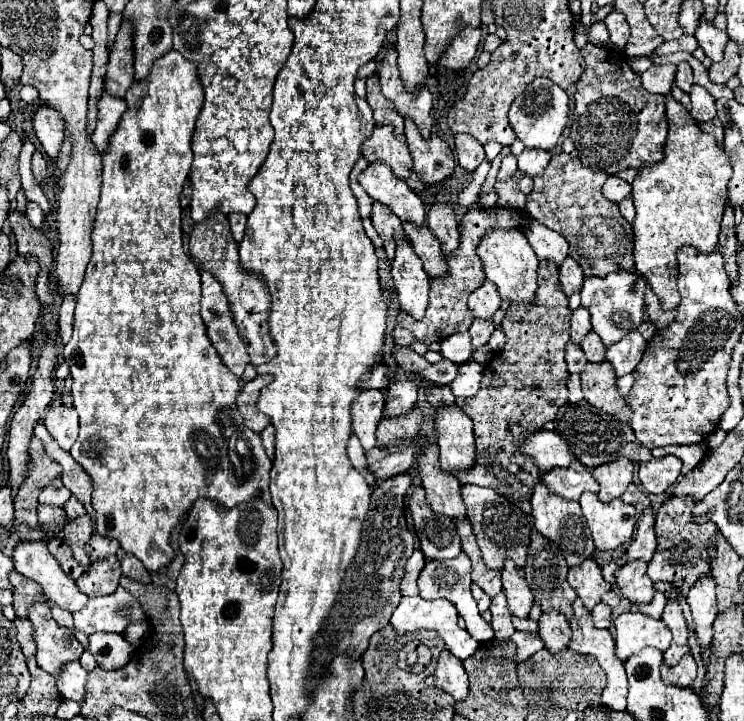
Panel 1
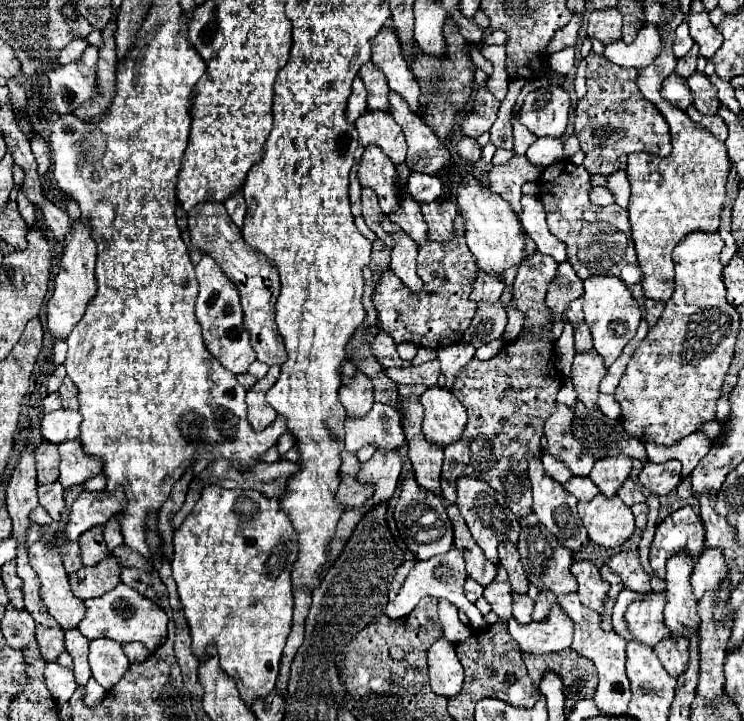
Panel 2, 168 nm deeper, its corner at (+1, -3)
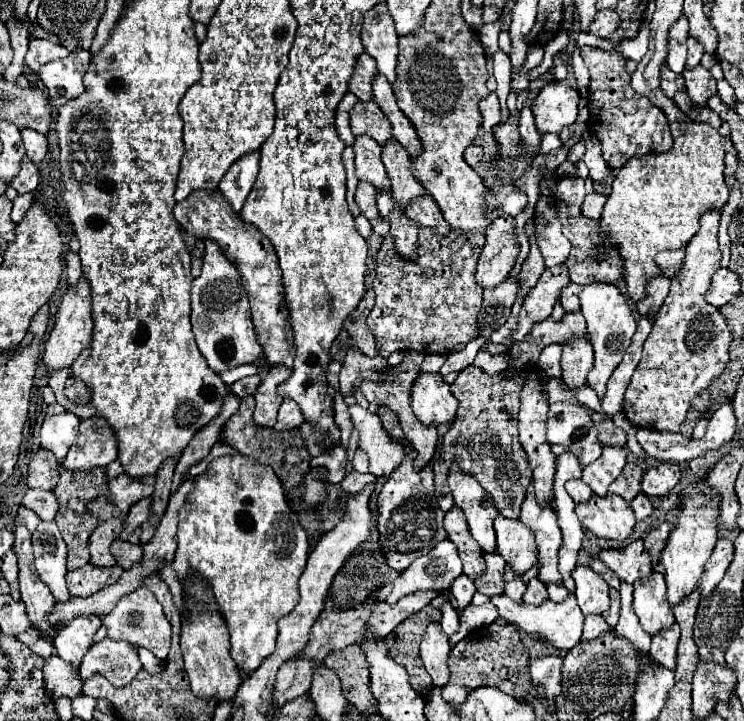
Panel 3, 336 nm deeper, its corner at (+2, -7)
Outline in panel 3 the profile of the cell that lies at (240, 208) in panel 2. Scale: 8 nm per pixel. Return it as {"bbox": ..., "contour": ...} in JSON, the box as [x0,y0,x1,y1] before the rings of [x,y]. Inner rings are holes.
{"bbox":[220,151,260,213],"contour":[[[258,151],[254,155],[244,155],[222,177],[220,191],[228,199],[228,203],[232,205],[232,209],[236,213],[240,213],[240,209],[242,209],[242,205],[244,205],[250,189],[252,189],[252,183],[256,181],[256,175],[258,175],[258,159],[260,159],[260,153]]]}

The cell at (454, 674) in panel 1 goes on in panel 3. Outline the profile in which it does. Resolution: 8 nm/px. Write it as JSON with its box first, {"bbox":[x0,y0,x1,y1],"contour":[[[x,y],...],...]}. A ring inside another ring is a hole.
{"bbox":[420,623,450,687],"contour":[[[430,623],[430,627],[426,627],[424,639],[420,643],[420,657],[424,661],[426,671],[432,677],[432,683],[436,687],[444,687],[450,681],[450,643],[448,635],[442,631],[438,623]]]}

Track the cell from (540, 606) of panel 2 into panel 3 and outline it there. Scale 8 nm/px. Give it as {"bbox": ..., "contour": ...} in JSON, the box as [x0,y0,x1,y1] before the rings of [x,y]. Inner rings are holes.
{"bbox":[524,579,548,605],"contour":[[[530,579],[528,589],[526,589],[526,595],[524,595],[524,603],[540,605],[540,603],[544,603],[544,601],[548,601],[546,585],[544,585],[544,583],[538,583],[538,579]]]}

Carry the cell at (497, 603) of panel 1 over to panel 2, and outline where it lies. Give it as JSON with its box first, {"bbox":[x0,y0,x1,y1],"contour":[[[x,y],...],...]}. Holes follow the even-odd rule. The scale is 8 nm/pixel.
{"bbox":[483,563,511,621],"contour":[[[497,563],[497,577],[483,591],[483,597],[491,603],[491,609],[499,615],[499,619],[509,621],[511,617],[511,585],[507,579],[507,571]]]}

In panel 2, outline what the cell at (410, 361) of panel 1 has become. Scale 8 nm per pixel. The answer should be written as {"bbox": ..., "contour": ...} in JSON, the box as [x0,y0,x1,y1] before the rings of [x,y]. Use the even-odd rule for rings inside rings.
{"bbox":[371,331,403,367],"contour":[[[379,331],[375,335],[375,341],[371,343],[371,351],[383,367],[401,367],[401,363],[403,363],[401,357],[397,355],[393,339],[387,337],[385,331]]]}

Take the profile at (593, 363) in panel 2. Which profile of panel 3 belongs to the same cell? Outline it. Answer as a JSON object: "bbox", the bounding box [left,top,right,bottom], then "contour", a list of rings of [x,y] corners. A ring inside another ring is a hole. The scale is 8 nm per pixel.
{"bbox":[562,337,594,389],"contour":[[[586,337],[576,339],[576,343],[562,345],[562,379],[570,389],[586,387],[586,377],[594,367],[594,353]]]}

